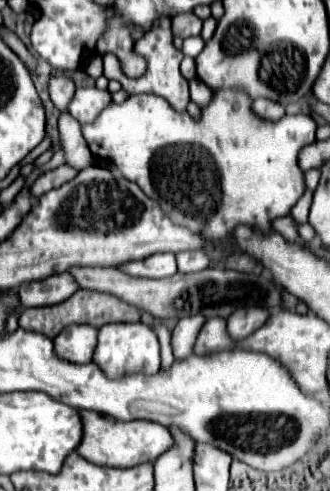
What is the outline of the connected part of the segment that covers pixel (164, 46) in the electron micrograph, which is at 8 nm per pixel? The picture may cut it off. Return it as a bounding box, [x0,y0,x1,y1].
[104,18,190,110]

